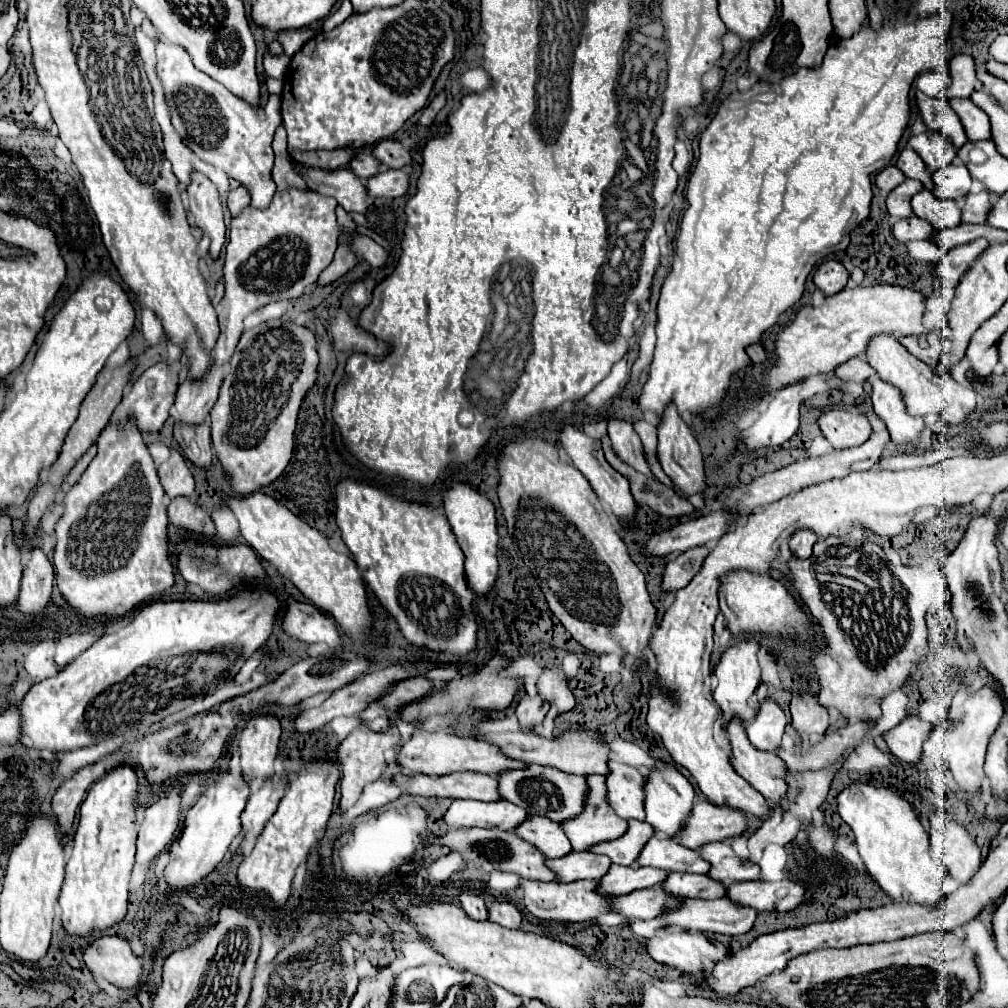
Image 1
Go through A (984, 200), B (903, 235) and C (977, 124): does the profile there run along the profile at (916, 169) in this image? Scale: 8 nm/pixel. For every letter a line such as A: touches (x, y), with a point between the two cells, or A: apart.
A: apart
B: apart
C: apart

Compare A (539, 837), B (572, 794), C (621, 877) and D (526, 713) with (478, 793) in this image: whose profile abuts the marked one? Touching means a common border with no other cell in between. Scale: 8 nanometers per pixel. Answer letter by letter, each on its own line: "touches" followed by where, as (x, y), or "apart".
A: apart
B: touches (499, 787)
C: apart
D: apart

